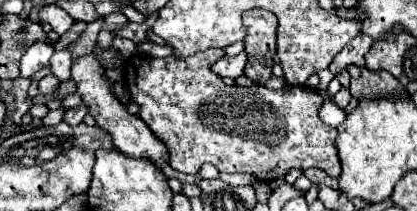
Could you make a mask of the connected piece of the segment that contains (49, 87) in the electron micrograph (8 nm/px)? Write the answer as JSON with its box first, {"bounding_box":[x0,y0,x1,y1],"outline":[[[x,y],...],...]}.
{"bounding_box":[39,75,59,95],"outline":[[[47,75],[47,77],[43,77],[43,79],[39,81],[39,93],[41,93],[41,95],[53,93],[57,87],[59,87],[59,79],[57,79],[55,75]]]}

